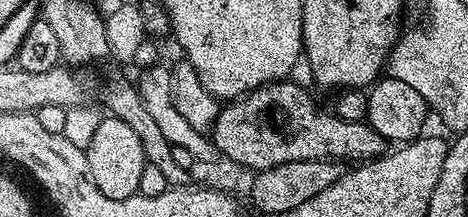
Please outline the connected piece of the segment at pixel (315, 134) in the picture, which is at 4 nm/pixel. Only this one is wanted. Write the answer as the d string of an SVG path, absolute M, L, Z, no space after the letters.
M290 82L267 83L227 102L212 128L215 152L242 167L251 167L254 173L309 159L351 159L351 164L361 165L387 154L387 139L380 137L369 123L344 121L329 110L321 111L300 84Z

